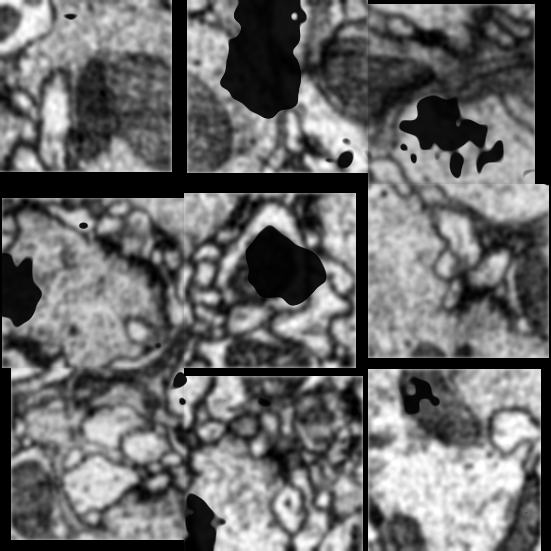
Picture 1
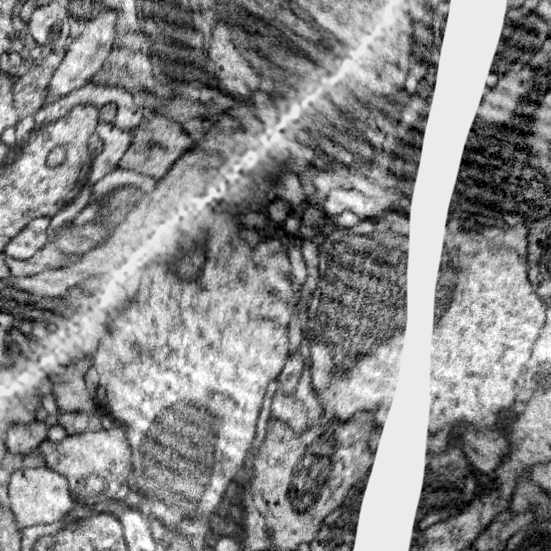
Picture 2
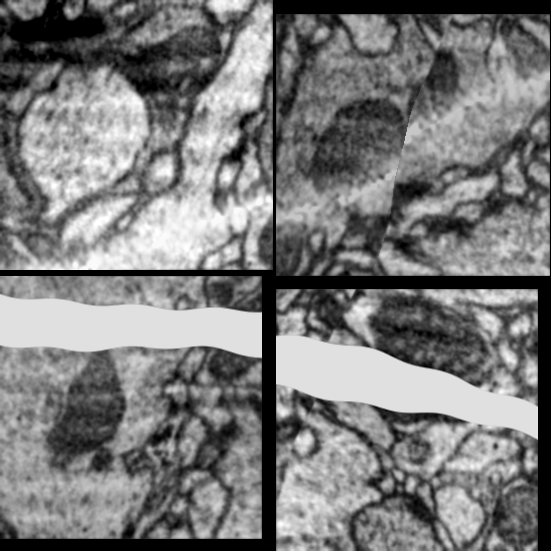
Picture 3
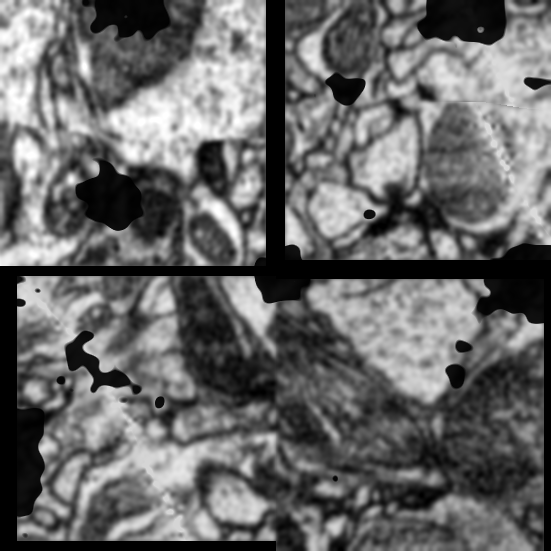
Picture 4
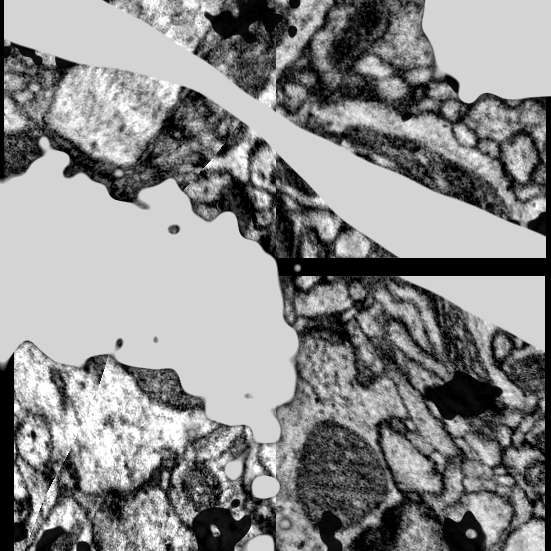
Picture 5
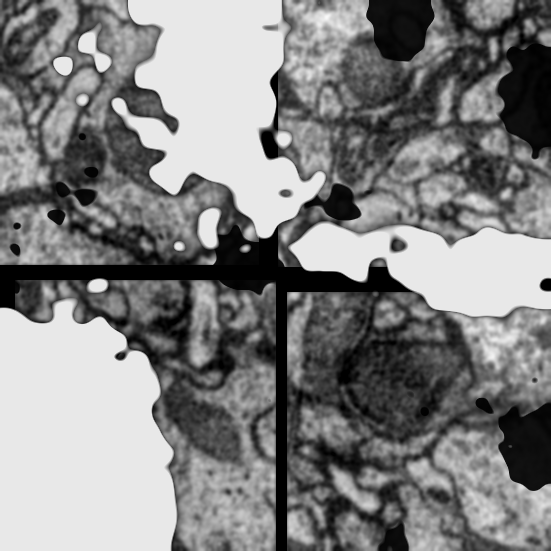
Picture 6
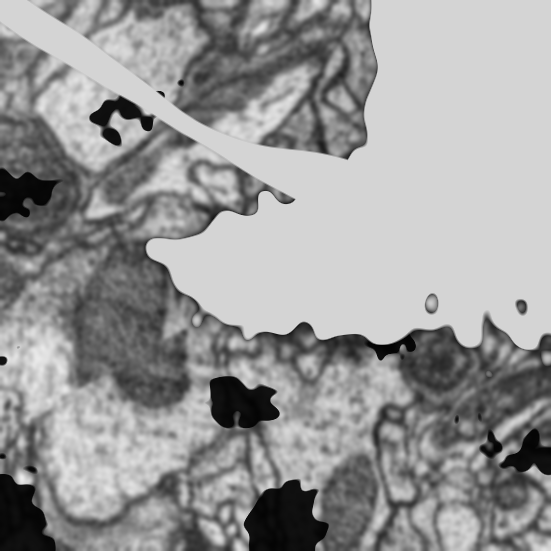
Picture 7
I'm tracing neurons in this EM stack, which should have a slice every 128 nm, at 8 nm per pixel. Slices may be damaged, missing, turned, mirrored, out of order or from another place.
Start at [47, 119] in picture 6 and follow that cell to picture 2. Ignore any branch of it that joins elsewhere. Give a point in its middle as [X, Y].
[28, 241]

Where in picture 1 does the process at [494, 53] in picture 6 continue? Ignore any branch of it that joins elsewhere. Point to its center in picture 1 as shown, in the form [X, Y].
[186, 311]

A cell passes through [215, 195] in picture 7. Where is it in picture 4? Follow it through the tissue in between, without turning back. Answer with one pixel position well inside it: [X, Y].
[126, 494]

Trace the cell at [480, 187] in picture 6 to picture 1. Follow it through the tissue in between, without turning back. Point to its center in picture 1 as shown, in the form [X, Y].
[136, 371]

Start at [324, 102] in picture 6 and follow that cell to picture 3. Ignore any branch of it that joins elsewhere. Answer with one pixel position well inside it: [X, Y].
[518, 329]

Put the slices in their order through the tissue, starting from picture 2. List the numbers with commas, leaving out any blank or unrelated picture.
2, 4, 5, 7, 3, 1, 6

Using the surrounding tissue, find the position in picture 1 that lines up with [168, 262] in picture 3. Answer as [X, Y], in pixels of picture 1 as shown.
[387, 252]

